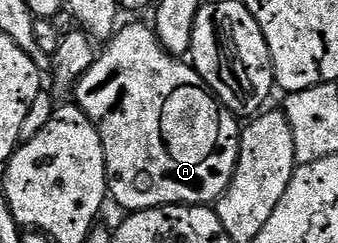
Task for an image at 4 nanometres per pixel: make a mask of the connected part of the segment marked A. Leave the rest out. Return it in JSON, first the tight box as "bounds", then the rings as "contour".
{"bounds":[73,24,240,211],"contour":[[[150,24],[122,26],[104,49],[75,84],[73,101],[101,135],[110,200],[127,209],[123,211],[160,209],[163,205],[214,206],[235,178],[240,118],[219,104],[195,68],[163,49]]]}

